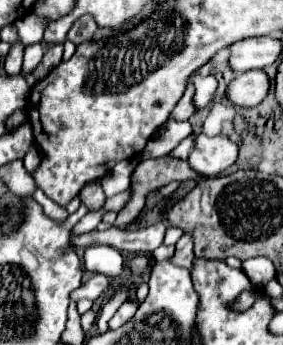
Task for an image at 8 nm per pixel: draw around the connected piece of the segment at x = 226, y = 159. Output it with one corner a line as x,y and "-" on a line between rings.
194,133
194,149
188,155
190,167
204,177
216,177
224,169
232,167
238,157
238,145
224,135
208,137
204,133

